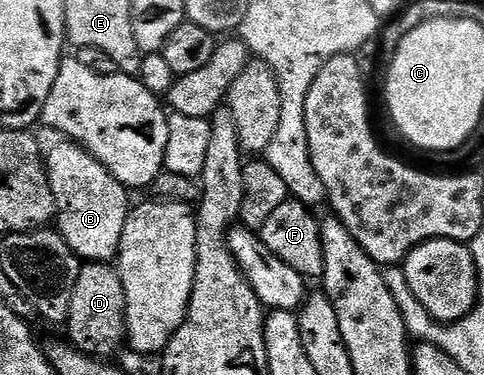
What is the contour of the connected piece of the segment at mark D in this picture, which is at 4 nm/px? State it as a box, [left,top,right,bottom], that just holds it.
[65,263,127,358]

